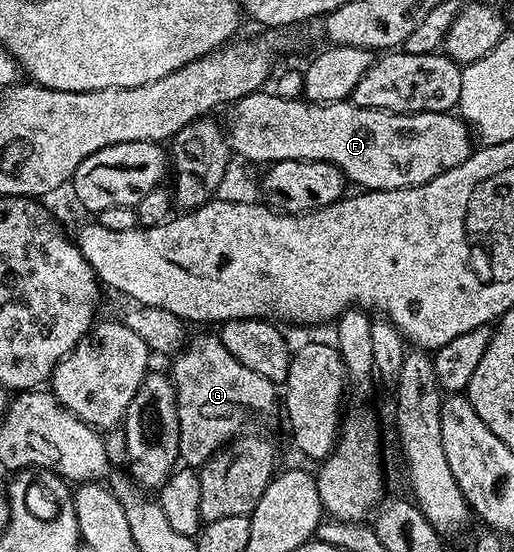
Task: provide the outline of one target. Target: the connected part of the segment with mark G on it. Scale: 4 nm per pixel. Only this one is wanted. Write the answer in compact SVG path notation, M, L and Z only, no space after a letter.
M215 332L200 333L189 340L170 368L170 376L176 388L178 407L178 431L180 432L180 461L188 467L206 464L221 447L233 440L234 434L244 425L243 417L255 413L268 413L278 401L277 382L242 367L230 351L220 342Z

